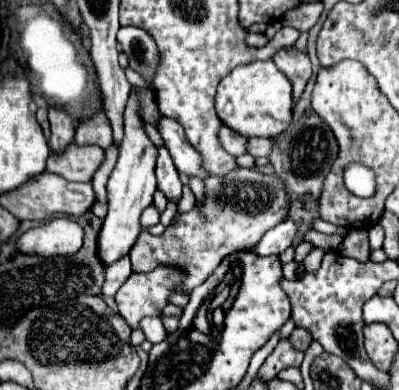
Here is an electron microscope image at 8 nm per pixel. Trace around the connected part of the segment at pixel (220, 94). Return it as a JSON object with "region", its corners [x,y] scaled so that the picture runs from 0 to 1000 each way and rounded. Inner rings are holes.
{"region":[[[639,156],[624,162],[624,172],[594,172],[549,213],[539,274],[554,315],[594,336],[599,346],[619,356],[629,351],[684,356],[729,321],[734,305],[729,238],[734,238],[729,208],[689,172],[684,156]]]}

